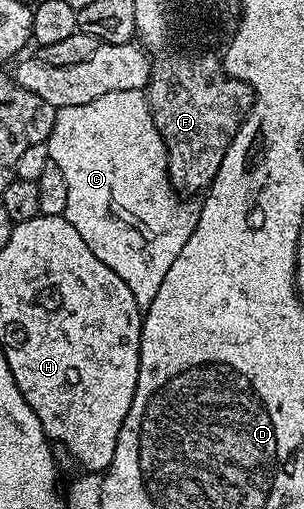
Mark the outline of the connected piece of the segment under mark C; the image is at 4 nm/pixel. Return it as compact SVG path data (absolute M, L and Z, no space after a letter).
M137 89L111 91L111 95L103 95L92 103L63 107L57 110L55 127L51 127L47 144L51 164L59 167L59 171L63 171L63 179L67 179L64 217L75 231L79 231L91 252L107 263L111 271L119 273L123 283L131 287L135 303L142 309L146 308L151 299L155 299L155 291L159 291L159 283L163 283L167 271L171 271L175 255L179 255L187 239L191 239L199 212L196 200L189 199L185 209L177 209L181 205L179 198L173 197L169 201L169 192L175 189L169 179L169 153L149 110L148 96Z

